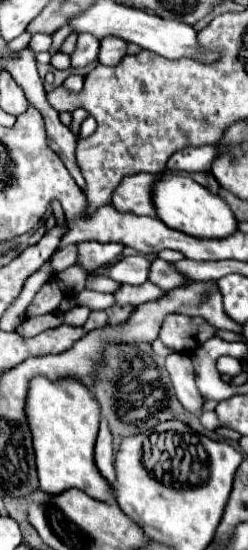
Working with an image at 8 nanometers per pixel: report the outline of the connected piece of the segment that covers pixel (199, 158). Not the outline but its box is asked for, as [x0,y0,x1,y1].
[168,145,218,171]

